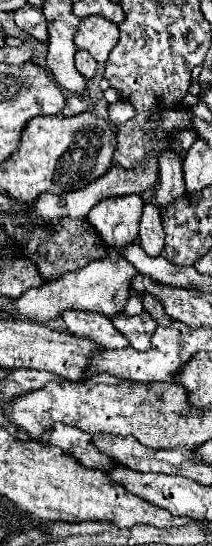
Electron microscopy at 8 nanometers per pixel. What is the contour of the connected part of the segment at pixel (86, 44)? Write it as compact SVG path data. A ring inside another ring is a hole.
M84 17L74 35L76 49L88 51L98 63L104 63L118 43L118 27L104 17Z

